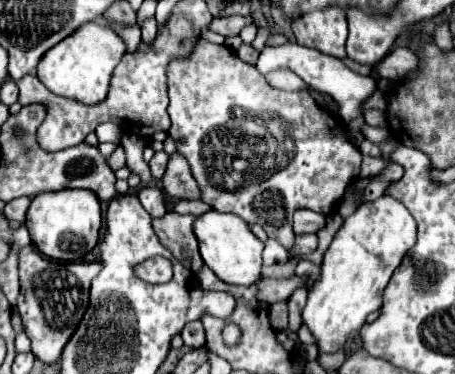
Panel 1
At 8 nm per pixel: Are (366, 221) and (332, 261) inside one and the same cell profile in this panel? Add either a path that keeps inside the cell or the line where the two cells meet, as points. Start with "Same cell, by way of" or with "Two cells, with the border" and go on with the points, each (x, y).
Same cell, by way of (346, 237)

